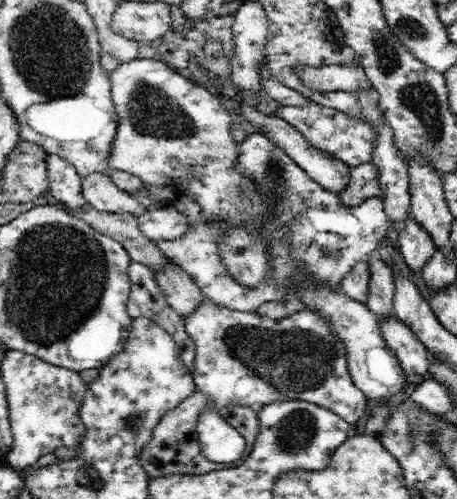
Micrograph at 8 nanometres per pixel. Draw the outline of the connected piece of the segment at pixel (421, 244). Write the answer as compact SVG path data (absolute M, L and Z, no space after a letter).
M411 217L405 220L405 229L399 234L399 243L405 263L419 277L432 254L437 251L434 239L421 223Z

